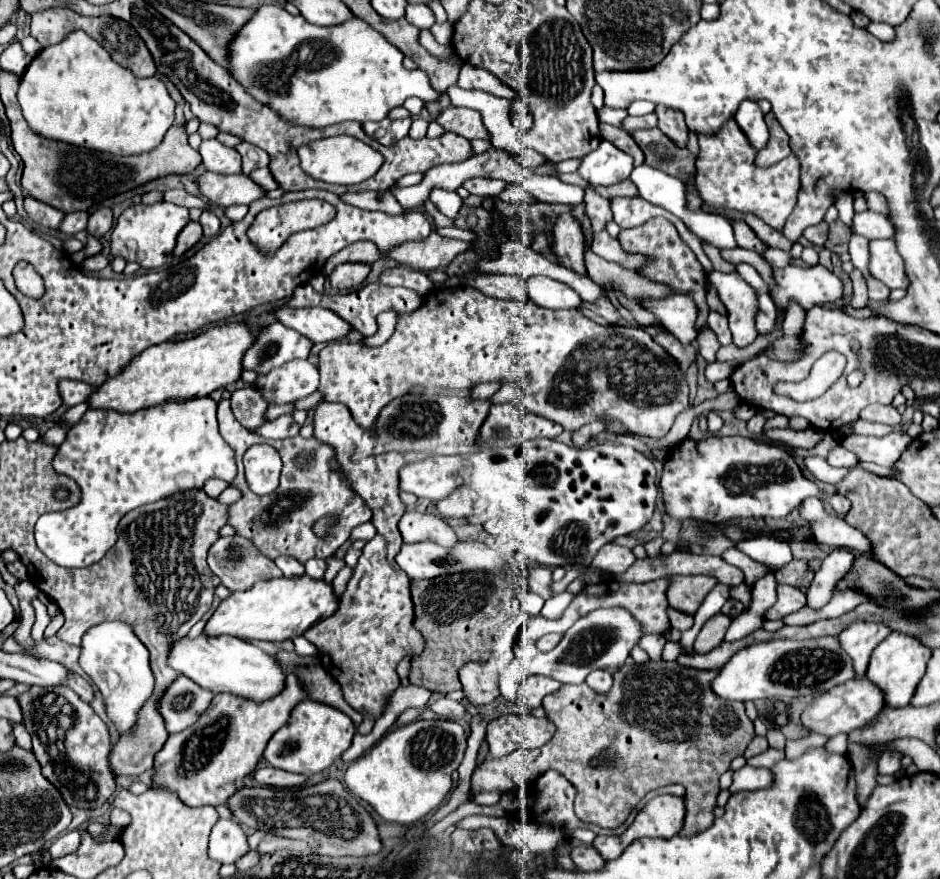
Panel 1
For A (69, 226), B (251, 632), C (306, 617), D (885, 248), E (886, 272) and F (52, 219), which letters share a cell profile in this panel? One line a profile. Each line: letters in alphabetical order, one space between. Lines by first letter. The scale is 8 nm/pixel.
A
B C
D E
F

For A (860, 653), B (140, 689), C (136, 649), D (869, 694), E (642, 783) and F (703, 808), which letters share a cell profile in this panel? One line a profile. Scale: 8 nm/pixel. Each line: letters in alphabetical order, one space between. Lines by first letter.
A
B C
D
E F

